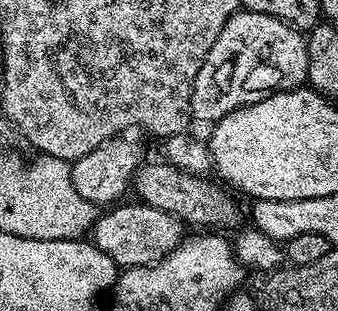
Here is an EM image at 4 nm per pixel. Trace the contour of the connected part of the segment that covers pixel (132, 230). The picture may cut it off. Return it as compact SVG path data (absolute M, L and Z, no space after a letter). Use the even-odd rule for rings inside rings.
M141 202L126 203L119 203L103 211L94 221L92 229L92 243L100 250L104 250L104 254L108 254L108 258L112 258L112 262L117 264L119 269L154 264L167 256L177 244L182 243L184 224L181 220L164 210L156 210Z

